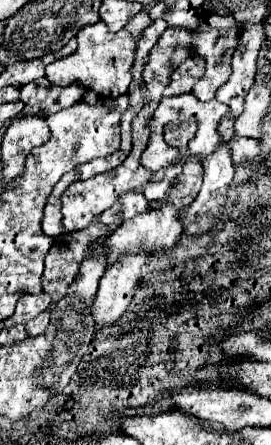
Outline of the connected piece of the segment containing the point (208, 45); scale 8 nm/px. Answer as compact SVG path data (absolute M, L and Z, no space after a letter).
M207 30L203 34L193 34L193 50L207 60L207 70L203 78L193 86L193 94L201 102L209 102L215 96L215 90L223 86L231 74L231 56L239 44L239 30Z

